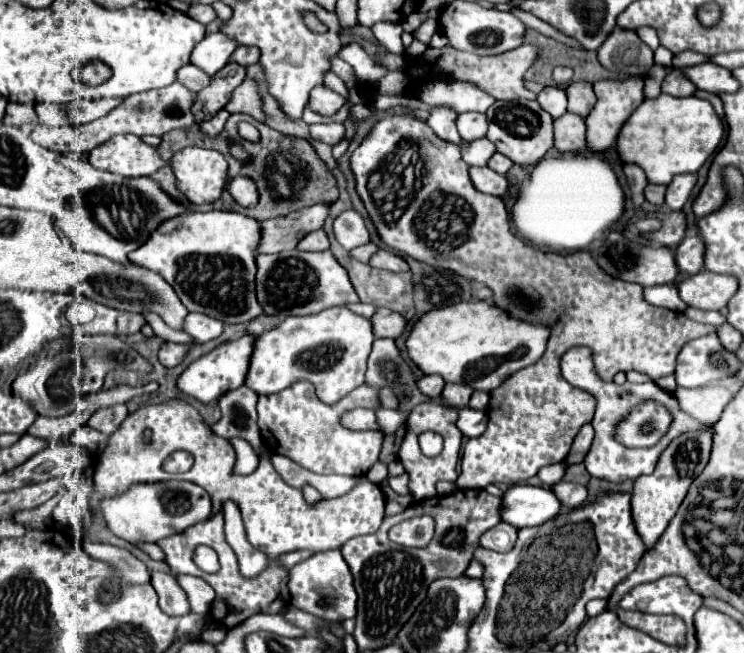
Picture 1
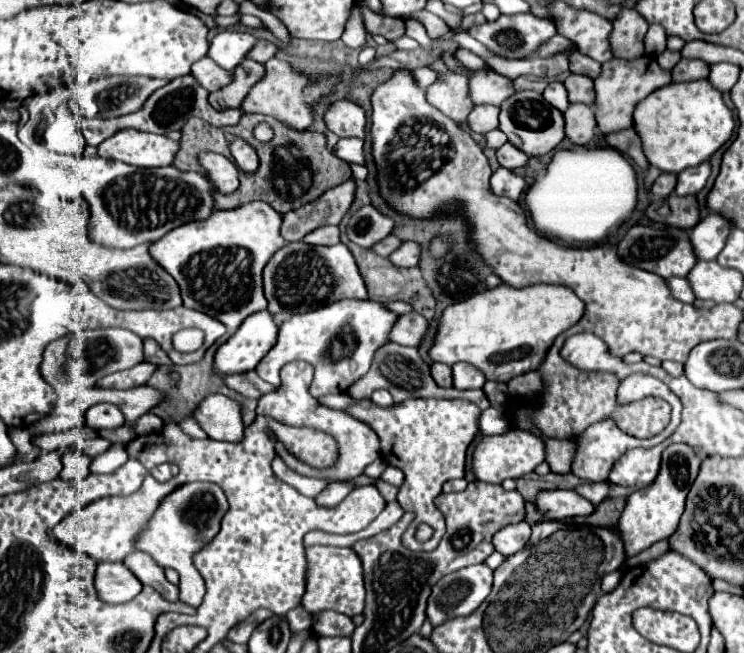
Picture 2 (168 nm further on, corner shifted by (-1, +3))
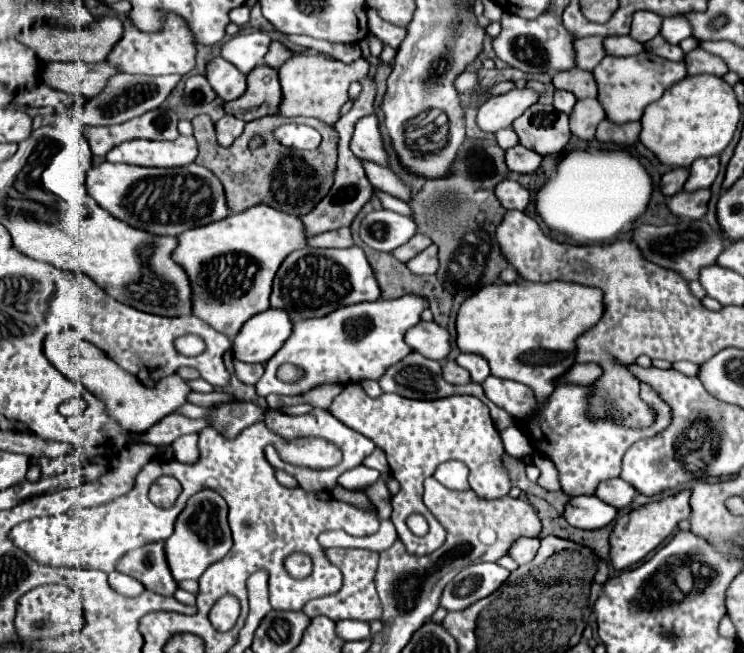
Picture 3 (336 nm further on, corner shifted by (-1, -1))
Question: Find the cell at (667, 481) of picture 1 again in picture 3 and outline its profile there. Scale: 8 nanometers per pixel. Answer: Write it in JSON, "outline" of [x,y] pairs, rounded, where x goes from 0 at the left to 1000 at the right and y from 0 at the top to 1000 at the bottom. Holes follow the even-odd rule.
{"outline":[[[918,750],[915,757],[897,760],[886,769],[867,772],[856,778],[853,784],[837,787],[829,793],[827,809],[819,821],[819,858],[827,873],[843,873],[845,867],[862,861],[875,842],[880,842],[902,815],[910,809],[910,802],[921,793],[926,793],[929,778],[926,778],[926,750]]]}

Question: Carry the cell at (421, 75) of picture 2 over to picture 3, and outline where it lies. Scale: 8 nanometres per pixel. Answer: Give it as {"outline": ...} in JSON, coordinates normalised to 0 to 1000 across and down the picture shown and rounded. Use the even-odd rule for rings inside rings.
{"outline":[[[622,110],[614,123],[612,123],[612,135],[622,144],[622,141],[630,141],[630,138],[638,138],[641,135],[641,110]]]}

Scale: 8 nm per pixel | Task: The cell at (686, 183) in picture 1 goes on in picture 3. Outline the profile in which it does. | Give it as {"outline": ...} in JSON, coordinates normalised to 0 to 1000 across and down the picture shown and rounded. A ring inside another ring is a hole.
{"outline":[[[958,239],[953,245],[937,245],[937,251],[931,251],[931,257],[926,260],[929,260],[929,270],[921,279],[918,291],[931,294],[931,291],[953,288],[966,266],[966,239]]]}

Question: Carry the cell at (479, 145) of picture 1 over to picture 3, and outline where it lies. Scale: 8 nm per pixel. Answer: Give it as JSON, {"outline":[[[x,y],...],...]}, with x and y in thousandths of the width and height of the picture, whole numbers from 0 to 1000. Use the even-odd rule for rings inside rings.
{"outline":[[[679,196],[679,199],[668,202],[668,205],[665,205],[665,211],[668,211],[668,217],[671,217],[671,224],[673,224],[676,230],[690,227],[690,224],[695,224],[695,221],[698,221],[698,211],[695,211],[695,205],[692,205],[692,199],[690,199],[690,196]]]}

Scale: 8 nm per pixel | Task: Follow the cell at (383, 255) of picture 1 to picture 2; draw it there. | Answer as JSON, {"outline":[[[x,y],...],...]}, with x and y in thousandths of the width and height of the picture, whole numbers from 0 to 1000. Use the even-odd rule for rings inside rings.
{"outline":[[[542,371],[531,386],[523,389],[523,398],[531,407],[539,407],[539,410],[560,407],[560,401],[563,401],[563,374],[558,374],[558,371]]]}

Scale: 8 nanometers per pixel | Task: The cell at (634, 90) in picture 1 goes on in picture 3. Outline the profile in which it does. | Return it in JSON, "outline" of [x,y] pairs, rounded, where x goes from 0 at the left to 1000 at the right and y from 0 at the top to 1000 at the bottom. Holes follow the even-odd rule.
{"outline":[[[859,80],[853,86],[813,86],[808,98],[797,107],[802,132],[805,132],[805,153],[813,165],[813,175],[827,190],[840,190],[851,184],[862,184],[864,168],[886,153],[891,141],[923,116],[921,95],[902,95],[886,89],[878,80]]]}

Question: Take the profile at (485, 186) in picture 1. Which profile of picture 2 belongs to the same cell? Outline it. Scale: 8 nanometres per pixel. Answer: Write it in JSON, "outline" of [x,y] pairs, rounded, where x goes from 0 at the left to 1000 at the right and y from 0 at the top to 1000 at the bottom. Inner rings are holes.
{"outline":[[[668,257],[660,273],[660,291],[671,300],[681,300],[687,306],[698,306],[698,300],[706,291],[706,276],[700,270],[695,270],[692,263],[681,260],[681,257]]]}

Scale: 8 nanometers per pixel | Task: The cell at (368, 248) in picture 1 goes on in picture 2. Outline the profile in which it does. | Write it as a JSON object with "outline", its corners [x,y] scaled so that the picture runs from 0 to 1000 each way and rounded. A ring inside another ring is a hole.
{"outline":[[[523,358],[517,368],[509,368],[507,374],[501,374],[499,383],[501,383],[507,392],[523,392],[523,389],[536,377],[536,374],[539,374],[539,368]]]}

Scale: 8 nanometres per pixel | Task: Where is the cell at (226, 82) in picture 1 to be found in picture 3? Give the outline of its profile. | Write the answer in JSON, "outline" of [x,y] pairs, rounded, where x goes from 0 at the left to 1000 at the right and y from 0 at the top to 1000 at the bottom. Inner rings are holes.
{"outline":[[[356,98],[345,101],[340,110],[332,113],[332,123],[335,135],[329,138],[329,147],[302,156],[302,172],[329,187],[372,175],[380,156],[372,107]]]}

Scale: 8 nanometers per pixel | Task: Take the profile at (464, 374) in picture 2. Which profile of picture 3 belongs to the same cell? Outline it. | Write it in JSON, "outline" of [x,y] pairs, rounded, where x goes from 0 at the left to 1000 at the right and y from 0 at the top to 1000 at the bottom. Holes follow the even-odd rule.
{"outline":[[[617,542],[614,545],[614,557],[628,564],[633,570],[633,582],[636,585],[649,585],[657,576],[657,557],[649,545],[644,542]]]}

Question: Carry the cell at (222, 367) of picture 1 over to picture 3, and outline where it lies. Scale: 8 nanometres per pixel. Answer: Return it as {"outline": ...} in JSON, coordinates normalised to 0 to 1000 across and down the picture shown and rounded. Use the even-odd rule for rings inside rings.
{"outline":[[[362,472],[327,496],[313,524],[319,548],[335,557],[356,557],[391,515],[394,493],[386,475]]]}

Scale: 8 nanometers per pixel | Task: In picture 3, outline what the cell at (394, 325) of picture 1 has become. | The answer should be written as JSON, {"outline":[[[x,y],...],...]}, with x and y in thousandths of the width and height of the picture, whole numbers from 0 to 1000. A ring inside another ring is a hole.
{"outline":[[[563,493],[550,502],[544,511],[544,524],[563,542],[571,542],[579,551],[595,554],[606,539],[606,518],[601,502],[585,493]]]}

